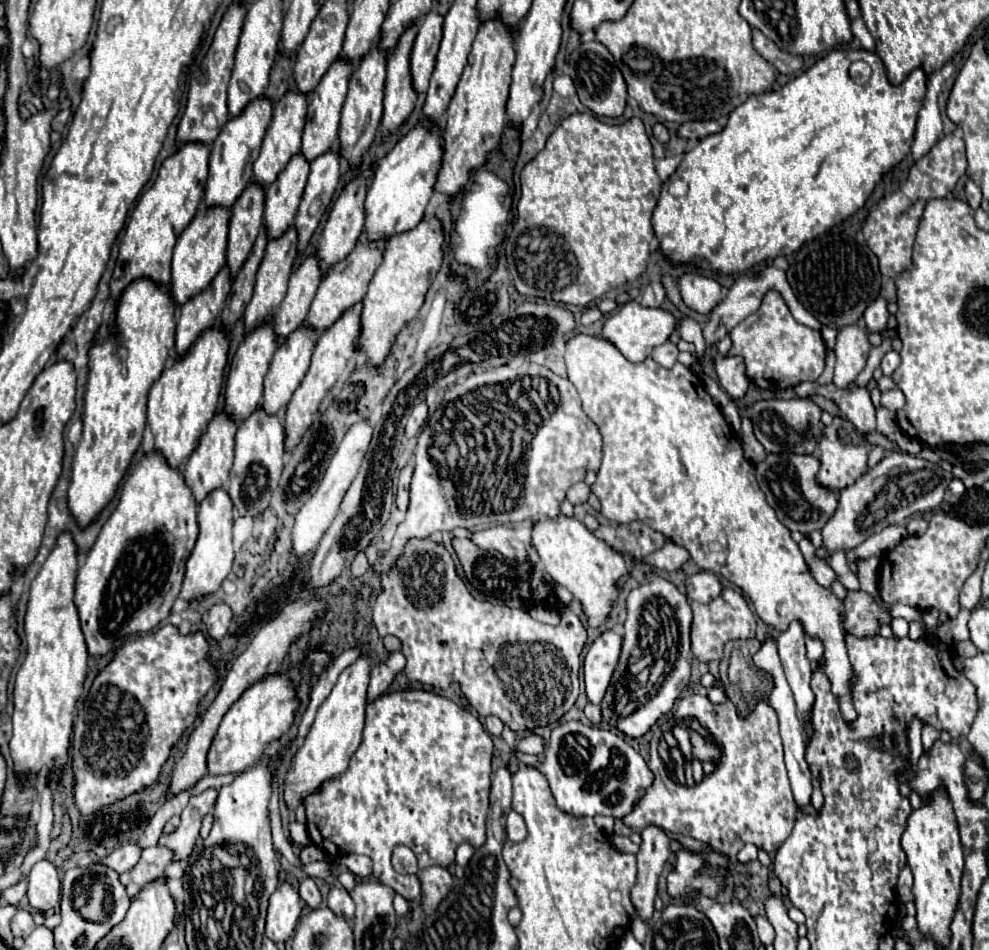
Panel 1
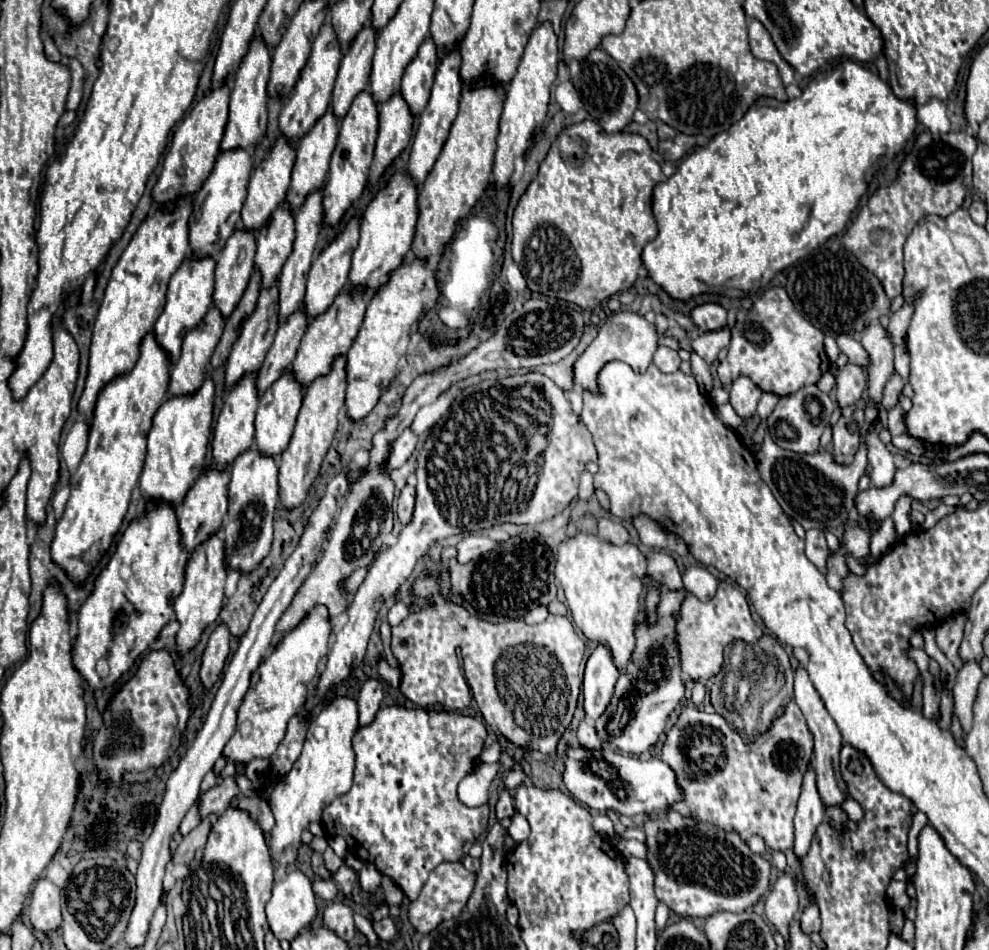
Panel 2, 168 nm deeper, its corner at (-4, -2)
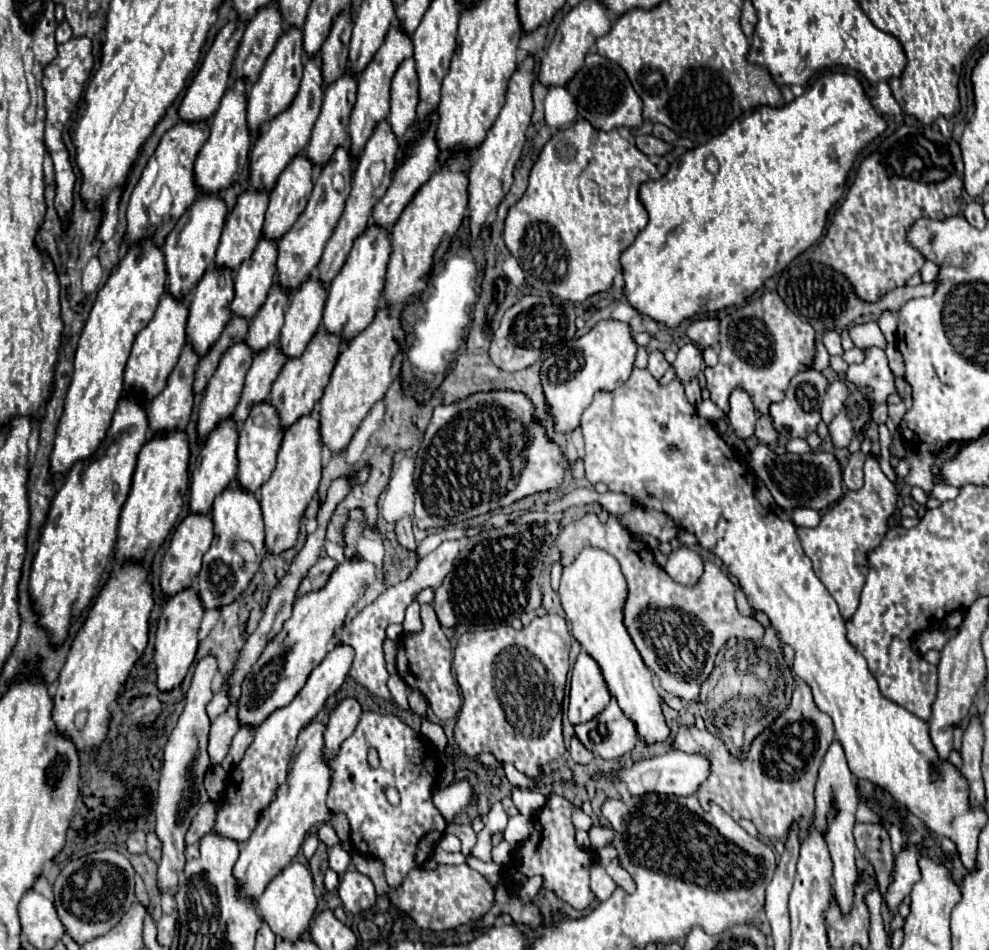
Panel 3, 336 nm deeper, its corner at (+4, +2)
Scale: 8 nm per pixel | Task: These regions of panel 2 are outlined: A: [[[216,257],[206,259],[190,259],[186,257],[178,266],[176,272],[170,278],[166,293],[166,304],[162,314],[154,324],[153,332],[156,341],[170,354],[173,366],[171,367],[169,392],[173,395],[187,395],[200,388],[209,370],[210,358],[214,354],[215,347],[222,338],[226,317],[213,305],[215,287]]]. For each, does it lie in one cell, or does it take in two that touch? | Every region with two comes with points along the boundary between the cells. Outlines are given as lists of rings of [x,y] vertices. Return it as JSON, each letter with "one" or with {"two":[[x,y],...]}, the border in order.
{"A":{"two":[[212,304],[199,322],[183,337],[179,355],[173,364]]}}

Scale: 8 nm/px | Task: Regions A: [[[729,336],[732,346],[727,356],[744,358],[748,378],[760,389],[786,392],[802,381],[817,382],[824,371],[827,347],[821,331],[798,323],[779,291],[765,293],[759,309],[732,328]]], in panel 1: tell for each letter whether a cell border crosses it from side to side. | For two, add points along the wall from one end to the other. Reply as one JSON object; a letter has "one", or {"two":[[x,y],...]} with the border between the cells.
{"A":"one"}

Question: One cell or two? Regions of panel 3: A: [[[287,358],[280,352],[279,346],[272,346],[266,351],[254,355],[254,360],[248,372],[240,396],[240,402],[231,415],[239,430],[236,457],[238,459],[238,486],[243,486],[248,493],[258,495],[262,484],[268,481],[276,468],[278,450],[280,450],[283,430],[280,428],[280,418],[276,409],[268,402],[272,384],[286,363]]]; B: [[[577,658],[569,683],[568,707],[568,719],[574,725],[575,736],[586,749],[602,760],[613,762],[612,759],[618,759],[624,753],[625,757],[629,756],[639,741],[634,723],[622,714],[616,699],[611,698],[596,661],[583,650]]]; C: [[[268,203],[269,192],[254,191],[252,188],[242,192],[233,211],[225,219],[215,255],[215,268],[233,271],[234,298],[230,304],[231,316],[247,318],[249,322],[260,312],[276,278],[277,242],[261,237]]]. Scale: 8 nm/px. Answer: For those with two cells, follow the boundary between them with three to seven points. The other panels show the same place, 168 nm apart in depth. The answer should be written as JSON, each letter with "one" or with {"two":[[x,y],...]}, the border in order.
{"A":{"two":[[267,401],[259,402],[249,412],[240,427]]},"B":{"two":[[611,698],[596,716],[574,726]]},"C":{"two":[[261,237],[251,254],[233,272]]}}

